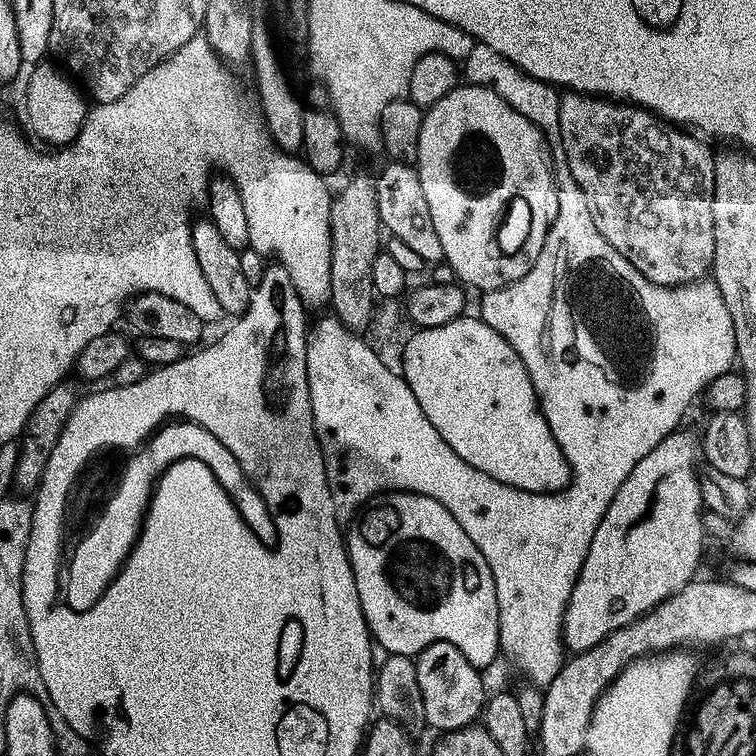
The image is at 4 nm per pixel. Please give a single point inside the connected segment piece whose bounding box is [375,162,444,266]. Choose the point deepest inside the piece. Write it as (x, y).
(402, 207)

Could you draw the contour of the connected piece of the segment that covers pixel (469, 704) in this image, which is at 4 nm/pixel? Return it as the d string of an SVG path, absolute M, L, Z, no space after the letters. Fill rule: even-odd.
M445 640L434 642L420 651L415 662L418 686L422 690L423 723L437 728L440 734L447 734L475 725L481 719L486 699L484 680L480 677L483 675L481 669L473 666L470 658L466 658L466 654L458 650L458 646Z

